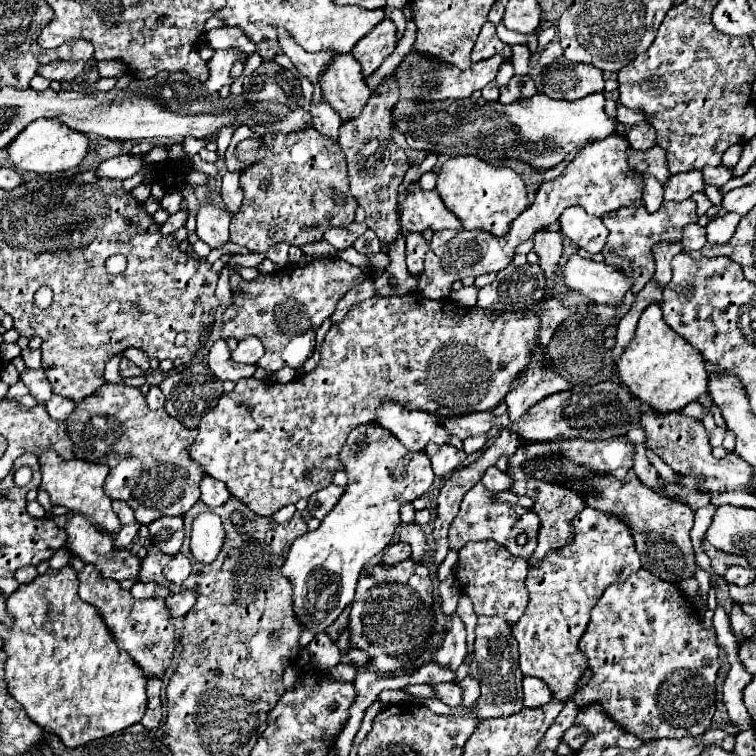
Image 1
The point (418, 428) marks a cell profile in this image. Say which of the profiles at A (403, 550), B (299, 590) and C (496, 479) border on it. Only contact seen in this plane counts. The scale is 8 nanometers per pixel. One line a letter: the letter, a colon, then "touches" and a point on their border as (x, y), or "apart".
A: apart
B: touches (398, 439)
C: apart

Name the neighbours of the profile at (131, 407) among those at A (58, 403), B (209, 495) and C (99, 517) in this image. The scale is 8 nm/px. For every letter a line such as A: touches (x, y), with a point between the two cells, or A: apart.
A: touches (70, 413)
B: touches (199, 486)
C: touches (106, 475)

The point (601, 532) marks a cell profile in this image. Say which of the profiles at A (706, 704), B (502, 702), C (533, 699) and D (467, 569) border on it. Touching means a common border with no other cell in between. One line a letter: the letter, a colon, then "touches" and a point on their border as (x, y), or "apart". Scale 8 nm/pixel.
A: touches (593, 608)
B: touches (519, 667)
C: touches (542, 682)
D: touches (528, 595)

